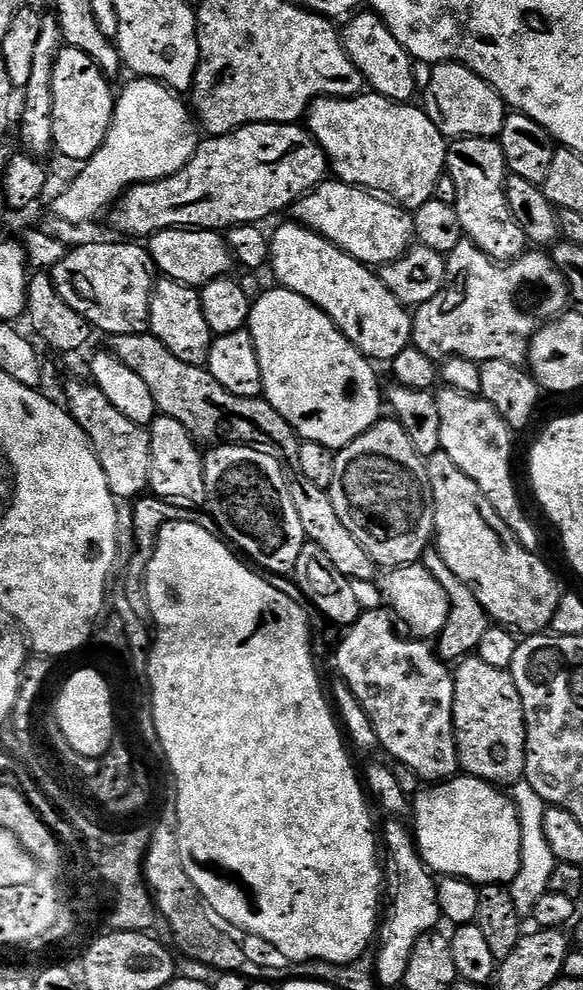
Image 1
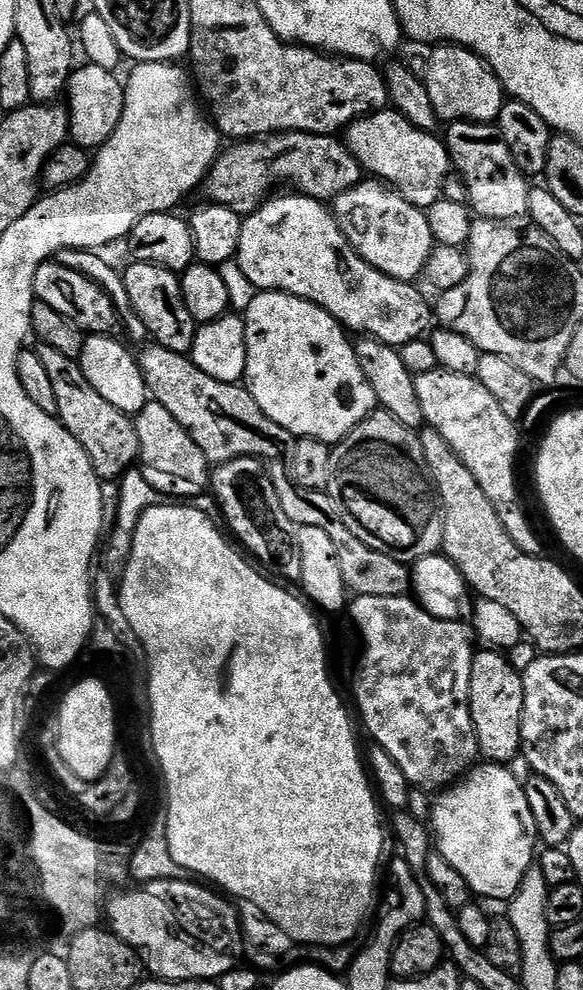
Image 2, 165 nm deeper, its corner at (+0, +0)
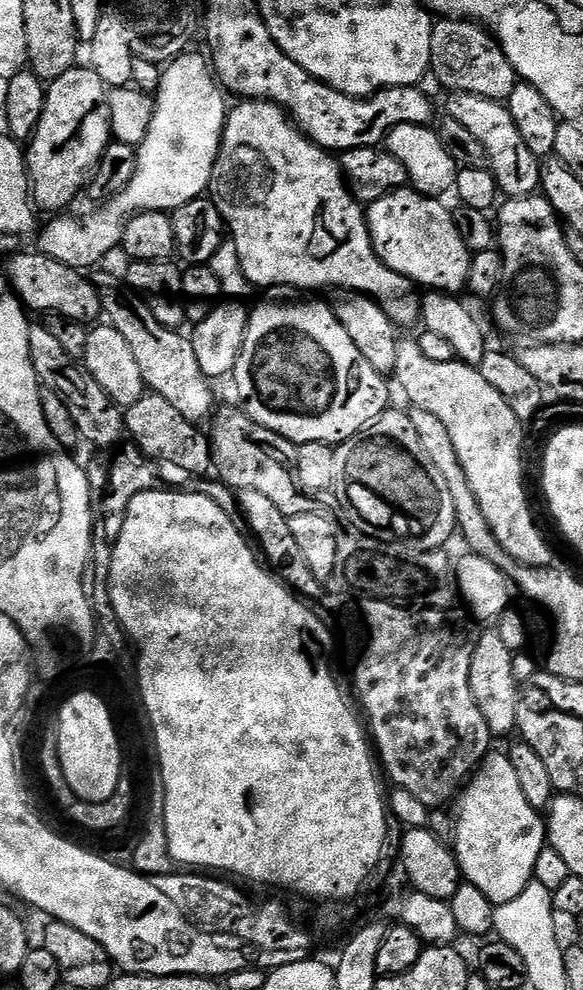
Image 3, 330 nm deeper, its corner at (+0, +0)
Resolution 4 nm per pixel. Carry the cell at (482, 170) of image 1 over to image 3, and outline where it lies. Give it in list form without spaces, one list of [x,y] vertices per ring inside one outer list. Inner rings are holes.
[[[453,92],[447,98],[449,99],[448,108],[446,108],[447,115],[462,122],[462,126],[466,126],[466,130],[470,130],[470,134],[474,134],[478,142],[482,142],[488,155],[488,168],[496,179],[496,187],[499,191],[508,198],[533,195],[540,187],[540,160],[534,154],[530,154],[530,148],[526,146],[526,142],[522,142],[522,134],[518,134],[518,126],[514,126],[514,118],[510,118],[507,103],[465,92]]]

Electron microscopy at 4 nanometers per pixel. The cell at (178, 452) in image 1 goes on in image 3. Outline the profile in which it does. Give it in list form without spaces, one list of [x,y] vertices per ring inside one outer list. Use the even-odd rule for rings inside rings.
[[[151,390],[145,391],[138,402],[134,402],[124,412],[124,427],[131,443],[144,451],[149,461],[161,460],[164,464],[173,464],[180,472],[189,472],[192,476],[204,476],[213,471],[212,446],[207,435],[199,432],[195,423],[188,421]]]

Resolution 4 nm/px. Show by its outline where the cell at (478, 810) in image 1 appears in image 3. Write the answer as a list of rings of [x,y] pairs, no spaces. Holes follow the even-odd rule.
[[[489,751],[484,763],[472,773],[454,807],[454,851],[463,879],[478,886],[478,890],[482,890],[482,894],[486,894],[493,905],[510,902],[518,898],[522,890],[526,890],[534,874],[534,862],[538,862],[538,854],[542,854],[546,847],[545,817],[534,806],[530,806],[530,802],[526,802],[518,783],[518,774],[514,774],[514,766],[510,766],[510,758],[503,751],[496,751]]]

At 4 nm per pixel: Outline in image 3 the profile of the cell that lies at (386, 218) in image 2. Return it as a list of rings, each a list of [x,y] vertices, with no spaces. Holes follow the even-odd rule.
[[[408,186],[396,188],[367,205],[368,233],[374,254],[378,254],[380,261],[390,270],[402,274],[421,289],[460,294],[468,286],[473,253],[469,252],[466,242],[462,242],[462,234],[458,234],[458,226],[452,217],[453,209],[447,208],[444,202],[435,196],[423,196]]]

